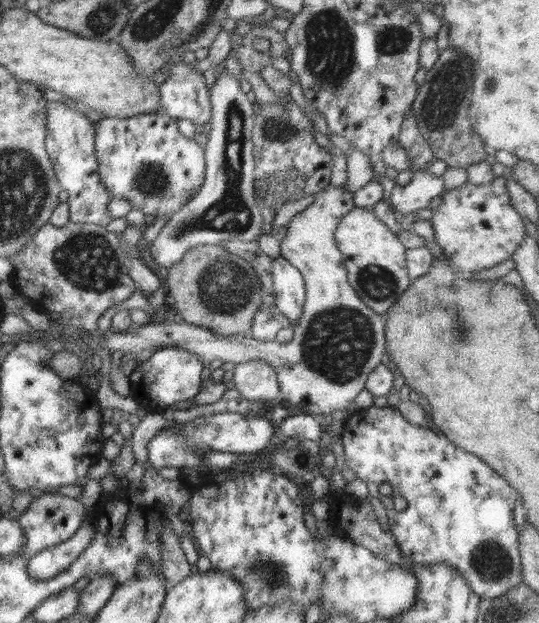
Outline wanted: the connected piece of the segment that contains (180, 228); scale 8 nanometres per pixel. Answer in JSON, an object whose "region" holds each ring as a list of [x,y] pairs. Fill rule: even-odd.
{"region":[[[225,66],[219,71],[218,80],[212,86],[211,91],[211,114],[209,120],[210,133],[205,150],[205,179],[199,191],[177,214],[170,217],[160,233],[152,241],[150,254],[152,260],[162,266],[170,268],[173,264],[180,262],[184,253],[188,252],[193,246],[199,244],[216,245],[236,241],[256,241],[261,235],[261,226],[263,225],[262,213],[255,200],[255,160],[253,157],[253,120],[254,108],[247,96],[242,92],[240,86],[240,75],[233,76],[228,73]]]}

